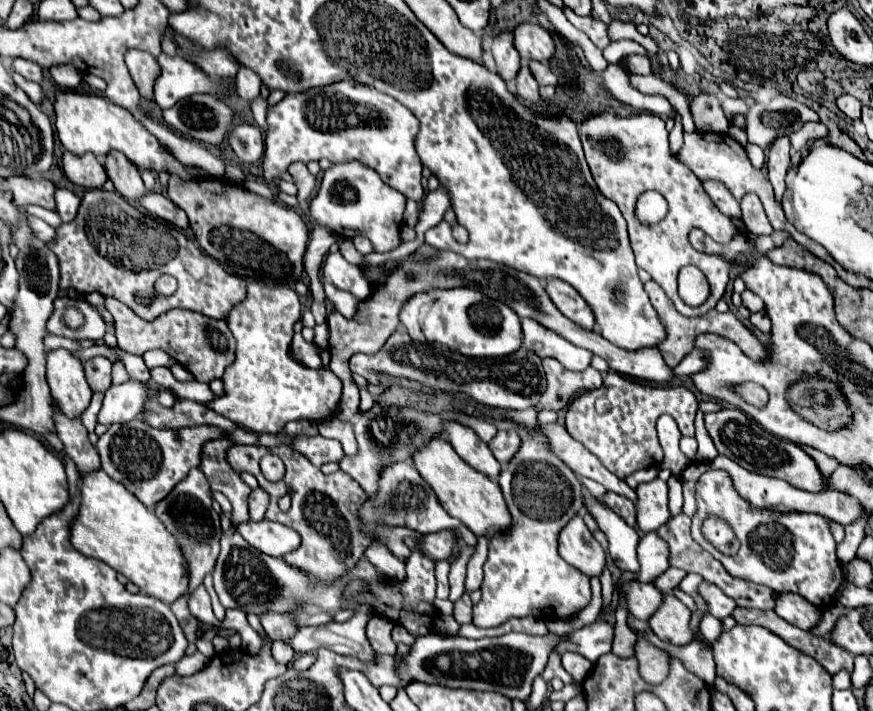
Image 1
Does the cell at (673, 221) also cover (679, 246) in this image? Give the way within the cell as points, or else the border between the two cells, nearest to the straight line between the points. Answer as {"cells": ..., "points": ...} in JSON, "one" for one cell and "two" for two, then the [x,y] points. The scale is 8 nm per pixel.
{"cells":"one","points":[[672,234]]}

